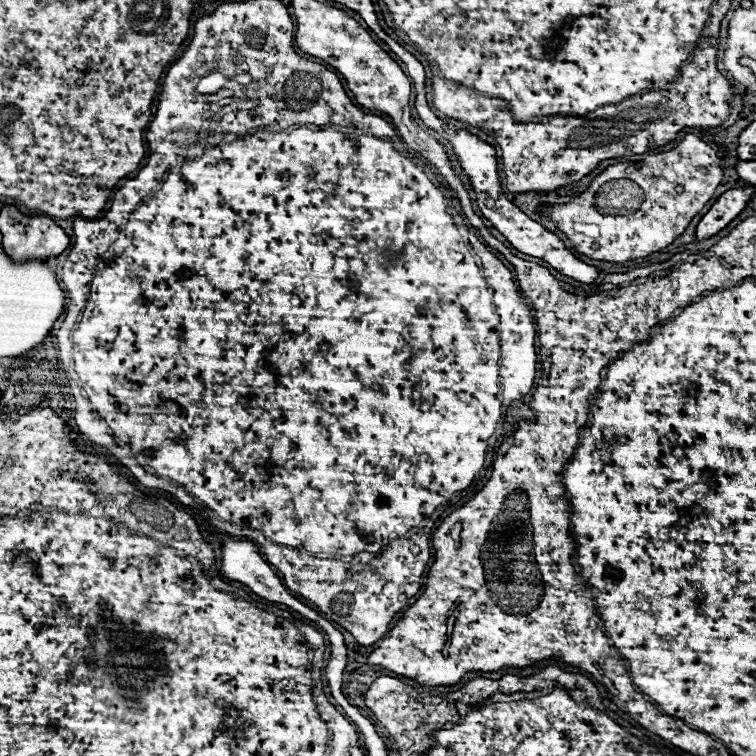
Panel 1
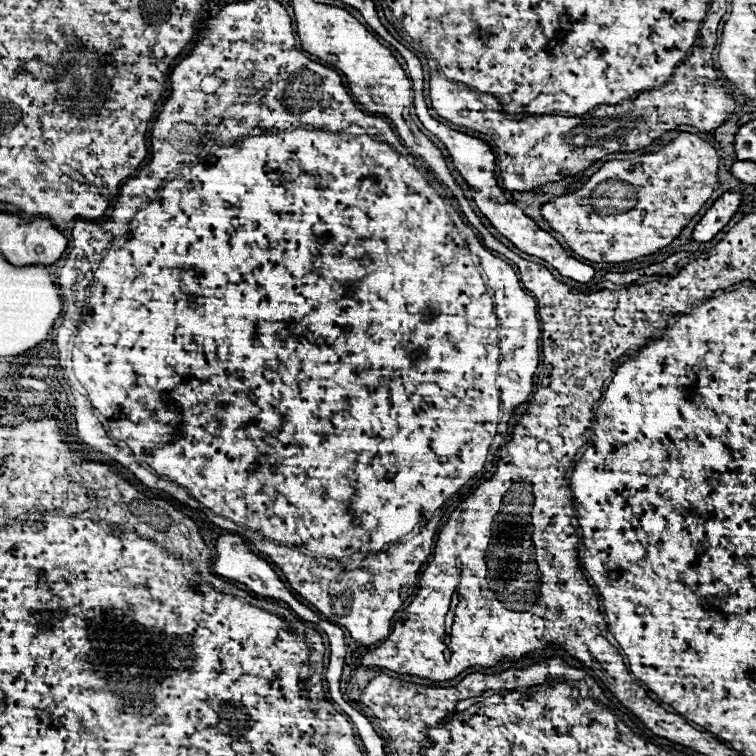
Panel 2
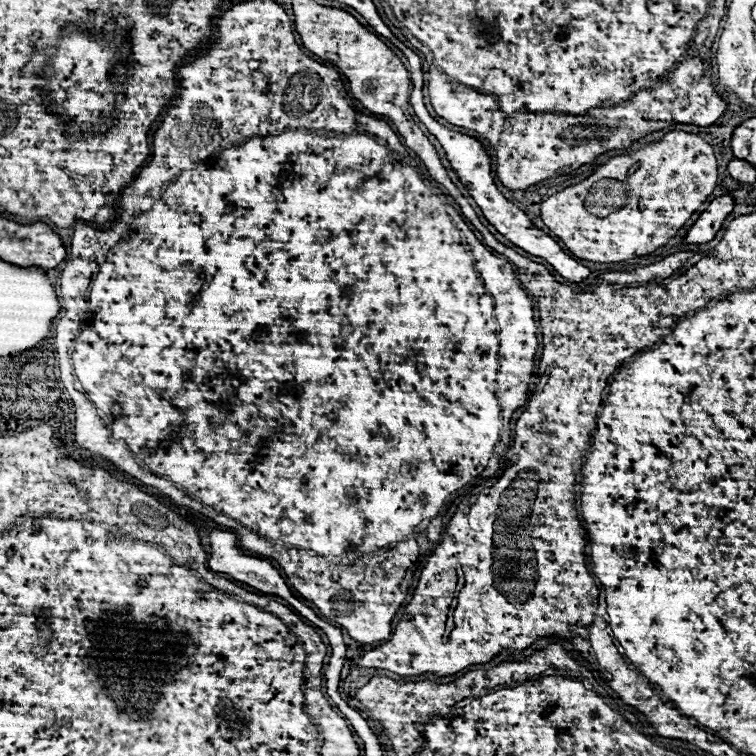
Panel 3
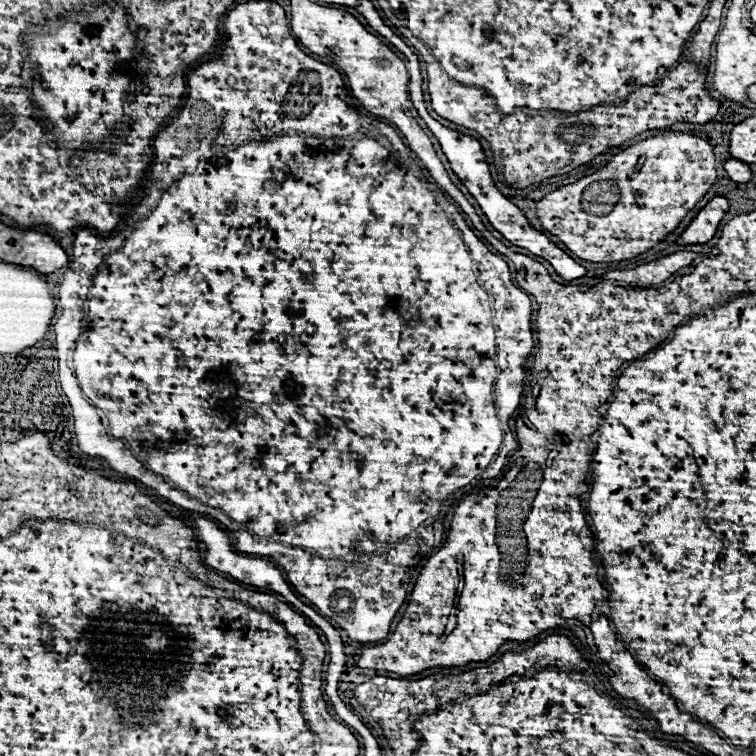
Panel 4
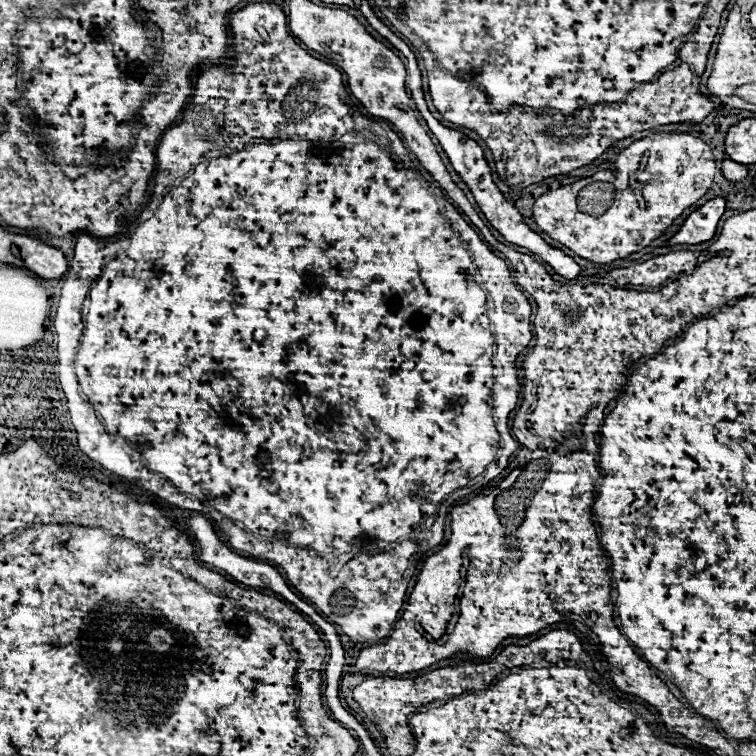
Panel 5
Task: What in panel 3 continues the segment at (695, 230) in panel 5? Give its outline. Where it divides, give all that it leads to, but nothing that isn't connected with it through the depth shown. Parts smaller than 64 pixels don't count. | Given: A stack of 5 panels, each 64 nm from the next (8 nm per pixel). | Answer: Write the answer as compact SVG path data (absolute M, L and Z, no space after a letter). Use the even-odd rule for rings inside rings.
M720 196L710 202L710 206L700 214L696 224L688 230L684 244L706 244L714 238L714 234L720 230L726 216L732 212L734 200L732 196Z

